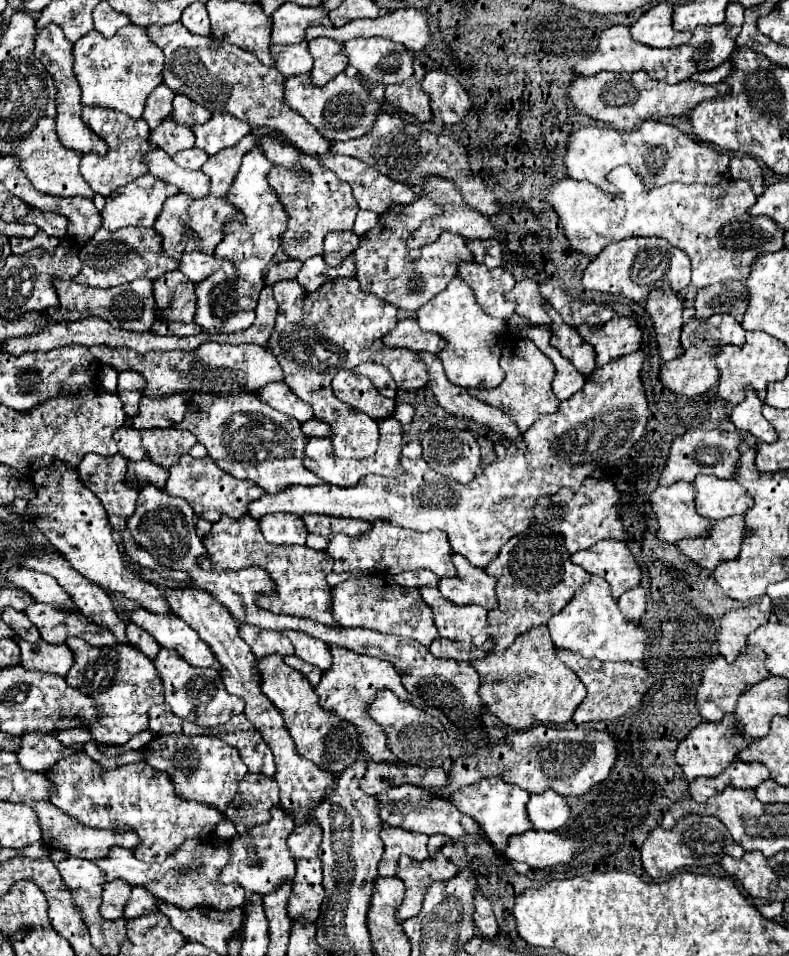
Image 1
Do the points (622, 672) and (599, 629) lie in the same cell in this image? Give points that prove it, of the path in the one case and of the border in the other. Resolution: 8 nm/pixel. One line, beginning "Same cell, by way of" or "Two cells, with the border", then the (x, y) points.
Two cells, with the border (557, 650), (569, 650), (575, 652), (576, 654), (584, 656), (584, 658), (596, 659), (600, 660), (600, 662), (605, 663), (643, 662)

